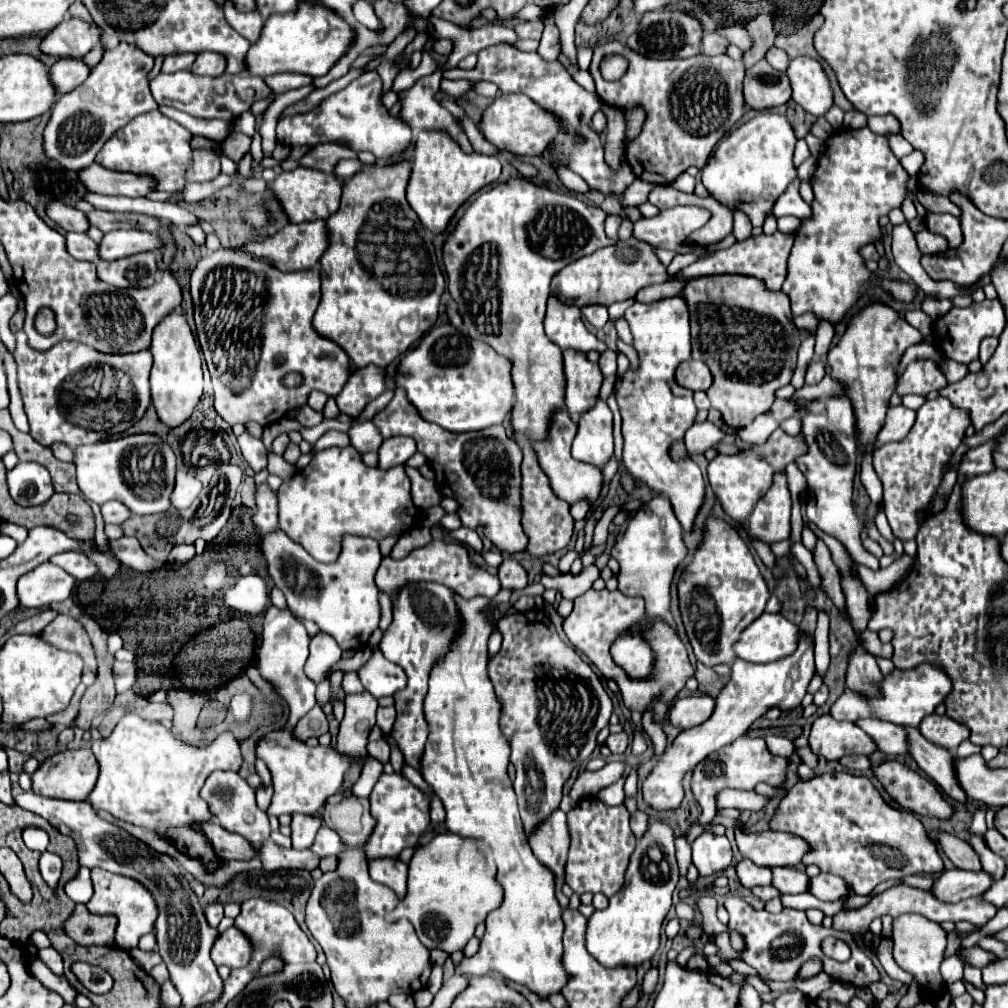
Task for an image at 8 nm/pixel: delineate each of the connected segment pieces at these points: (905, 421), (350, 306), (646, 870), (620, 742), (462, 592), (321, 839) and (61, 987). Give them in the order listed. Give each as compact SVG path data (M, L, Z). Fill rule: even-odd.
M897 405L897 407L891 407L887 411L887 421L879 433L879 439L877 439L877 447L889 443L889 441L901 441L909 429L913 427L915 423L915 411L903 407L903 405Z
M411 159L389 165L365 165L351 179L343 181L341 207L327 219L329 245L319 259L321 301L313 317L313 327L321 337L335 341L349 355L355 367L387 367L419 341L437 319L445 283L431 243L431 233L423 227L405 199L409 175ZM403 317L405 333L399 327Z
M651 821L643 837L637 841L629 859L625 883L619 893L609 899L609 907L595 911L587 923L587 951L607 967L639 965L649 961L661 937L661 925L671 909L671 895L679 881L679 867L675 859L673 827L665 821Z
M617 733L617 735L609 735L605 745L611 749L613 755L621 755L627 749L627 735L625 733Z
M433 539L431 543L427 543L425 547L413 549L405 559L383 559L381 567L375 575L375 585L381 593L387 593L393 601L393 597L397 597L397 593L407 585L407 583L415 583L415 581L431 581L431 583L441 583L445 587L449 587L455 595L465 597L465 599L473 599L473 597L495 597L499 593L499 581L497 575L489 569L483 569L479 565L475 565L469 559L467 547L459 541L453 539Z
M321 829L315 837L315 843L311 845L311 851L319 857L325 857L325 855L337 855L341 851L341 841L339 841L339 835L335 831L329 831L329 829Z
M39 958L30 962L29 970L45 987L59 993L67 1003L75 1001L75 989L69 985L69 981L52 973Z

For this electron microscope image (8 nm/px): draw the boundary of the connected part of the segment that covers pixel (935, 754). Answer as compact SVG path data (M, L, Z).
M903 727L907 731L907 751L917 761L917 765L953 799L963 801L965 793L961 793L961 787L957 785L957 779L953 777L953 755L939 747L929 743L919 729L915 727Z

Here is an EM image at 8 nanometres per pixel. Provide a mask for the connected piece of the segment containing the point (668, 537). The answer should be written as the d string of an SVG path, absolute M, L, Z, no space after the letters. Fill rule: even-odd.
M655 495L651 501L643 503L639 511L627 521L627 529L615 543L611 555L619 561L619 591L625 595L635 595L645 599L647 617L661 617L673 625L669 613L669 587L675 567L685 559L687 549L681 539L681 525L669 505L665 495Z

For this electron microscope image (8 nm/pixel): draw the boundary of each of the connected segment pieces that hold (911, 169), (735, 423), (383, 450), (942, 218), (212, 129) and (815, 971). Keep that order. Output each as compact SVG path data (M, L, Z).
M913 151L911 155L907 155L907 157L901 159L901 165L905 167L905 171L907 171L911 177L915 177L915 175L919 173L919 169L923 167L923 161L925 161L923 157L925 157L925 155L923 155L921 151Z
M751 275L693 279L683 293L691 313L691 357L705 361L713 373L713 385L707 391L711 407L721 411L729 427L741 429L771 409L775 389L787 385L797 367L801 339L793 325L789 297L781 289L767 289Z
M389 437L379 447L379 467L389 469L399 463L407 463L413 453L415 441L411 437Z
M929 213L925 217L925 225L933 233L939 233L939 235L947 237L951 247L957 247L961 243L961 227L959 227L959 219L957 218L953 215L931 215Z
M159 107L159 111L195 135L205 135L205 137L223 141L231 133L231 125L225 125L223 121L195 121L195 117L189 117L187 113L181 113L169 107Z
M809 959L809 961L805 961L805 963L801 965L801 969L799 969L799 973L797 973L797 979L805 981L805 979L809 979L809 977L819 975L821 971L823 971L823 963L821 963L819 959Z

